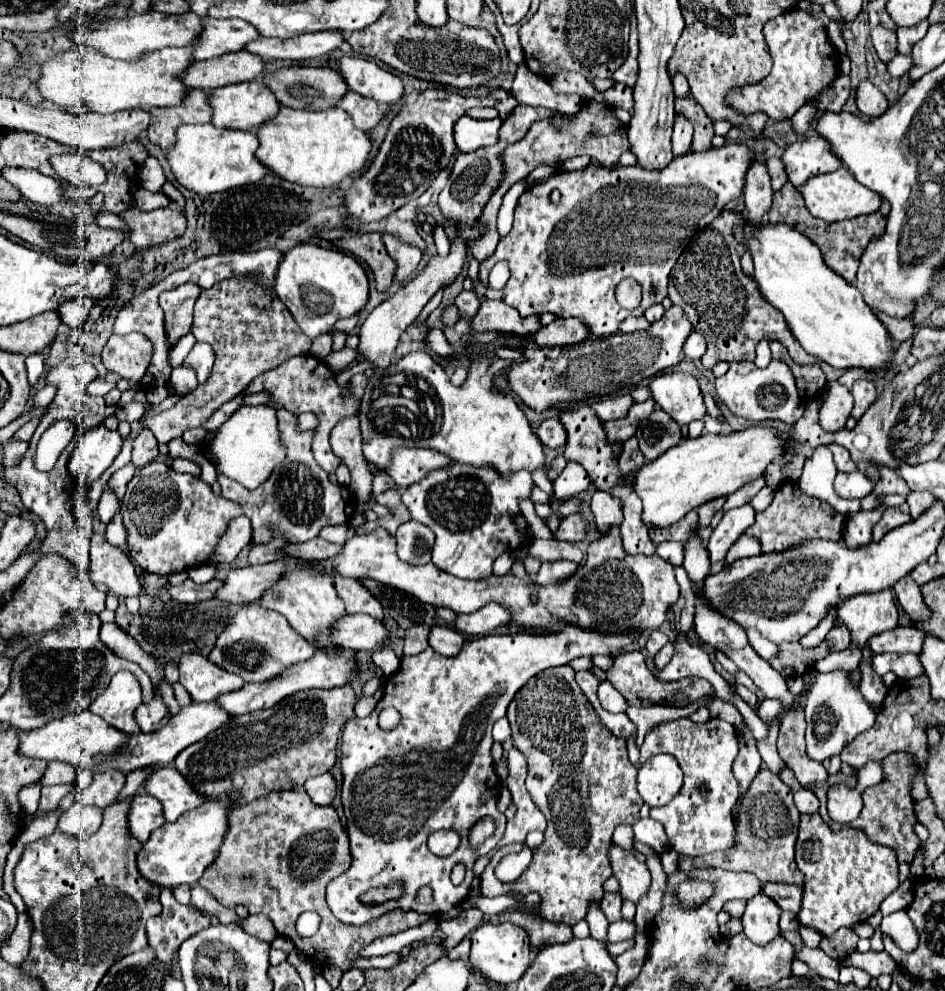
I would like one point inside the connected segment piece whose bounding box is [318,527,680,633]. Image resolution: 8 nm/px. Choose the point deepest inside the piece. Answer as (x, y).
(612, 592)

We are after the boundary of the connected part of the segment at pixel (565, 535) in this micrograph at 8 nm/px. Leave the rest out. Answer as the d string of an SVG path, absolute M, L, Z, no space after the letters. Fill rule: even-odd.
M568 515L566 519L560 521L560 527L554 531L554 539L564 539L564 541L582 541L586 537L588 523L582 519L582 515Z

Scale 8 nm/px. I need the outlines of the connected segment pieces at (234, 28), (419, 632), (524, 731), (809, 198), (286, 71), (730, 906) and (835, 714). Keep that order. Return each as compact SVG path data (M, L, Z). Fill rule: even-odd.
M208 15L202 19L202 35L198 43L194 43L194 59L210 59L230 51L244 49L246 43L258 39L258 31L244 23L242 19L210 19Z
M412 625L404 633L404 655L418 655L428 649L428 631L426 625Z
M570 665L552 667L542 671L542 675L534 675L510 701L506 713L514 747L526 755L528 761L528 777L526 789L536 803L536 807L548 815L548 827L544 831L544 843L534 851L532 863L528 869L514 881L502 883L496 879L494 869L506 853L517 850L517 844L504 846L492 857L490 865L482 873L482 895L510 895L512 891L530 893L536 891L542 897L542 917L552 923L576 925L588 913L592 901L602 901L602 883L612 875L612 867L608 861L608 847L612 841L612 833L618 825L632 825L640 819L640 807L644 805L642 797L636 791L636 767L630 763L626 753L626 741L612 735L596 717L596 711L590 707L588 699L582 695L582 689L574 681L574 669Z
M844 167L836 169L834 173L824 173L824 175L816 175L814 179L808 179L802 187L796 187L796 191L802 195L806 209L810 211L810 215L824 219L826 223L834 223L834 221L842 221L842 219L852 219L858 215L868 215L880 209L880 201L882 197L866 187L862 187L852 175L850 171L846 171Z
M284 67L274 73L264 75L266 87L270 87L272 95L278 99L280 105L292 107L292 109L308 109L308 111L326 111L334 107L334 103L346 95L348 85L340 77L338 71L330 67Z
M731 900L726 902L723 908L726 909L732 917L741 919L746 908L746 901L745 900Z
M840 669L814 675L806 691L804 713L808 725L806 727L808 757L814 761L824 761L832 755L838 755L856 735L868 731L876 721L876 713L866 703L860 689L852 683L850 671L840 671Z

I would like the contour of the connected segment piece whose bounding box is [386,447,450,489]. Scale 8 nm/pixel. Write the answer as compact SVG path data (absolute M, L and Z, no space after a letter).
M400 447L394 451L390 461L390 471L386 471L394 483L402 489L410 487L412 483L418 483L422 477L426 477L434 469L442 469L450 463L450 459L434 449L408 449Z

